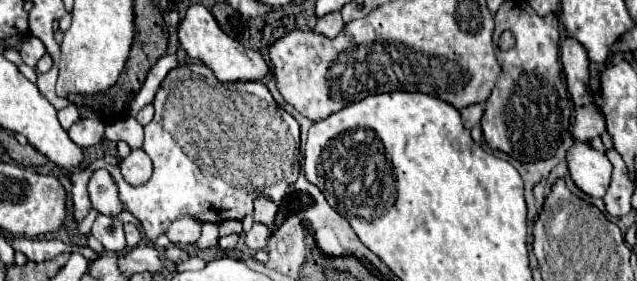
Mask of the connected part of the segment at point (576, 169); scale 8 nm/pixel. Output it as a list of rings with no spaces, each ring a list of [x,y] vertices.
[[[575,142],[567,150],[567,166],[573,182],[591,198],[603,198],[611,182],[611,162],[589,142]]]

